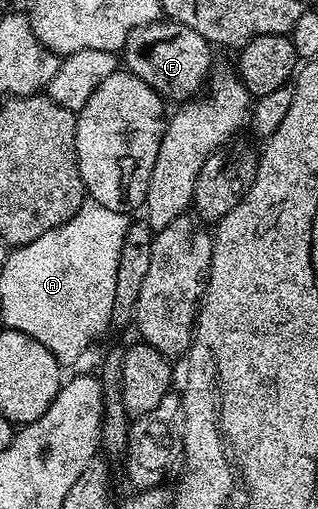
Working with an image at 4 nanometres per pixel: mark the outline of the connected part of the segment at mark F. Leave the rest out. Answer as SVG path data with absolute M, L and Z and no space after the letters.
M161 19L130 34L122 50L122 61L128 64L127 72L142 79L142 83L150 83L165 102L183 103L193 100L205 88L214 69L212 53L213 46L198 31L190 31L190 27L177 21Z

